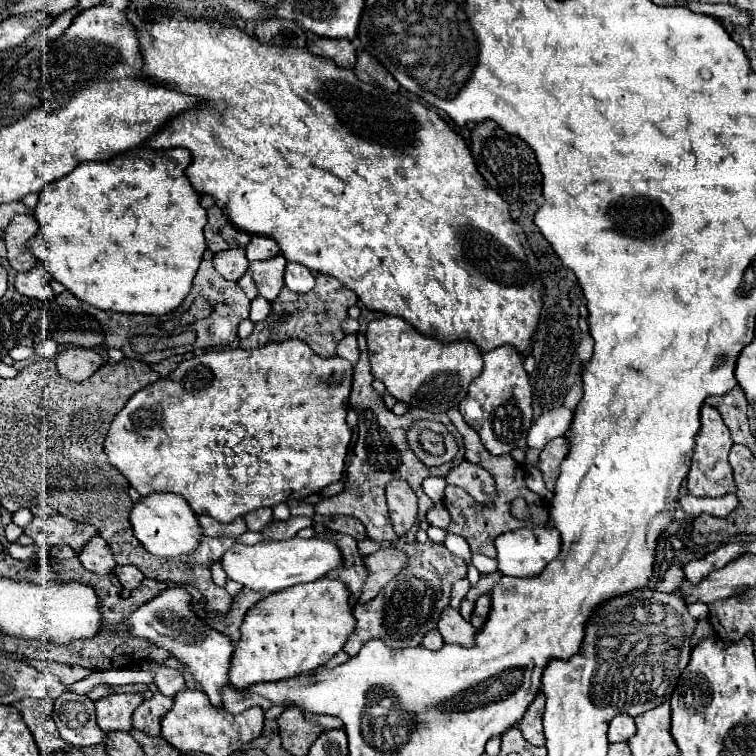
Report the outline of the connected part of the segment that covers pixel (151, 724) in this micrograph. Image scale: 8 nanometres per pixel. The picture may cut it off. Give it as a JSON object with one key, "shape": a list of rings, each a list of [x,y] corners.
{"shape":[[[156,692],[150,700],[144,700],[132,714],[132,724],[148,736],[160,736],[160,718],[172,708],[172,698]]]}

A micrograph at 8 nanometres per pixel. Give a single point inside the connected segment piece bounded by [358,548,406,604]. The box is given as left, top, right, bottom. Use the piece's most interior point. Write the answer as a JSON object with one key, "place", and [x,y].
{"place":[382,566]}

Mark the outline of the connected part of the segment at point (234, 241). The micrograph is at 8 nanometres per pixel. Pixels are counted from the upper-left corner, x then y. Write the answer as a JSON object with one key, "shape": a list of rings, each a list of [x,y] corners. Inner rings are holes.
{"shape":[[[202,196],[200,204],[208,212],[208,224],[204,226],[204,236],[206,236],[208,250],[212,250],[214,254],[218,254],[220,250],[246,248],[246,244],[250,242],[250,236],[244,230],[232,226],[232,222],[212,202],[212,198]]]}

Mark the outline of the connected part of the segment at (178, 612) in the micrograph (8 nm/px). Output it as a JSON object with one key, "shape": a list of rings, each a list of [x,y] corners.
{"shape":[[[182,588],[164,590],[160,596],[146,602],[138,610],[134,610],[126,618],[126,624],[130,626],[132,636],[146,638],[146,640],[170,650],[172,656],[178,658],[180,662],[184,662],[188,666],[188,670],[194,674],[194,678],[202,684],[210,702],[214,706],[222,706],[220,688],[228,686],[228,666],[230,666],[230,656],[234,652],[232,642],[230,642],[230,638],[208,628],[204,622],[200,622],[196,618],[196,614],[190,608],[190,596]]]}

